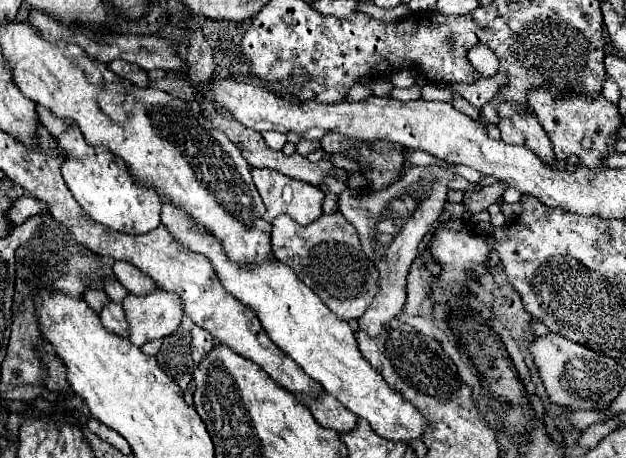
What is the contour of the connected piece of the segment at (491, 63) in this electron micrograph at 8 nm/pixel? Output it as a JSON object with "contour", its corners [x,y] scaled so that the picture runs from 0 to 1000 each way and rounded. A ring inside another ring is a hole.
{"contour":[[[776,98],[757,100],[748,116],[748,129],[760,146],[760,155],[767,155],[773,168],[786,168],[796,155],[796,129]]]}

